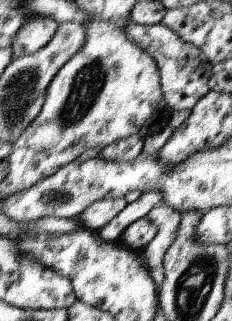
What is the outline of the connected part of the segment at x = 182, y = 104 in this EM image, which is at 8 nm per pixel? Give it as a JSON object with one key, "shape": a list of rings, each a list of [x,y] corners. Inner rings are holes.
{"shape":[[[130,19],[126,24],[125,31],[133,43],[143,48],[156,61],[163,97],[167,102],[169,111],[192,110],[197,102],[211,90],[208,86],[211,63],[199,47],[185,42],[177,33],[163,24],[144,26],[136,24]]]}

